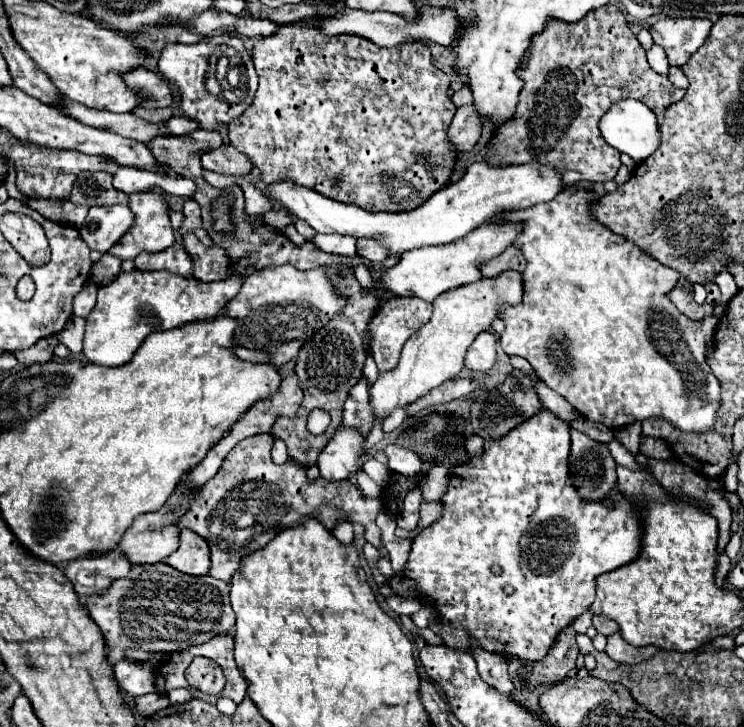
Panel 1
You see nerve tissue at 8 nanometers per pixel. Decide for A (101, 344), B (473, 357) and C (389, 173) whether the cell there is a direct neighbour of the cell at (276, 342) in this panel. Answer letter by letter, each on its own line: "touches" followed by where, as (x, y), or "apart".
A: touches (235, 296)
B: apart
C: apart

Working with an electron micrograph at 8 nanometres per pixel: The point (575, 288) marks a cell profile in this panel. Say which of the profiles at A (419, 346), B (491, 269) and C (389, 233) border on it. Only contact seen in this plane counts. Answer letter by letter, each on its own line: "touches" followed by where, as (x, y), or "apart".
A: touches (520, 301)
B: touches (523, 255)
C: touches (532, 205)

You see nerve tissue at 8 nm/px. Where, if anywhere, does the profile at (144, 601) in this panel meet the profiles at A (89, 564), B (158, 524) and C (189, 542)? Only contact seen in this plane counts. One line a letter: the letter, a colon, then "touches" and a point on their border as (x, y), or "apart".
A: touches (110, 585)
B: touches (148, 563)
C: touches (183, 571)

